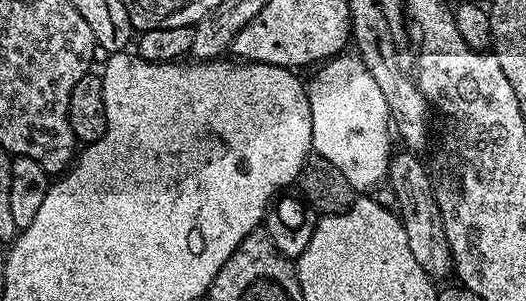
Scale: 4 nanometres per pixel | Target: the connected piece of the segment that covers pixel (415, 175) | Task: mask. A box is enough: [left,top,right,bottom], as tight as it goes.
[387,149,453,281]

